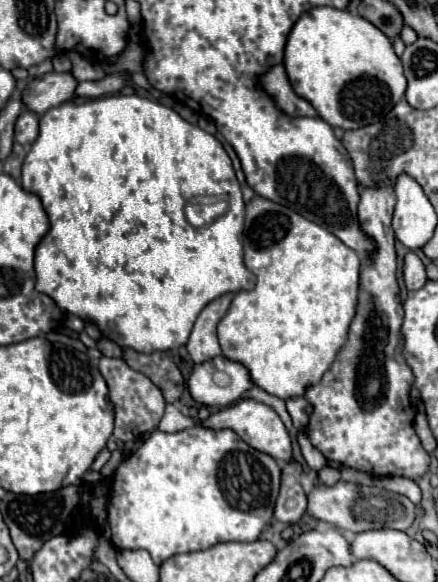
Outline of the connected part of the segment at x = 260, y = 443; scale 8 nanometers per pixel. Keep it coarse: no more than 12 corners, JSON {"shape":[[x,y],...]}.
{"shape":[[253,398],[195,424],[231,428],[255,450],[287,462],[291,438],[281,418]]}

